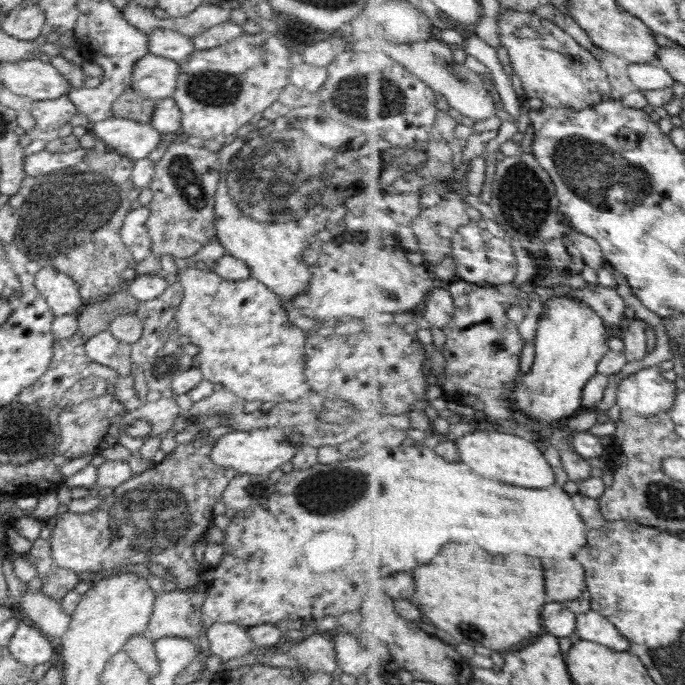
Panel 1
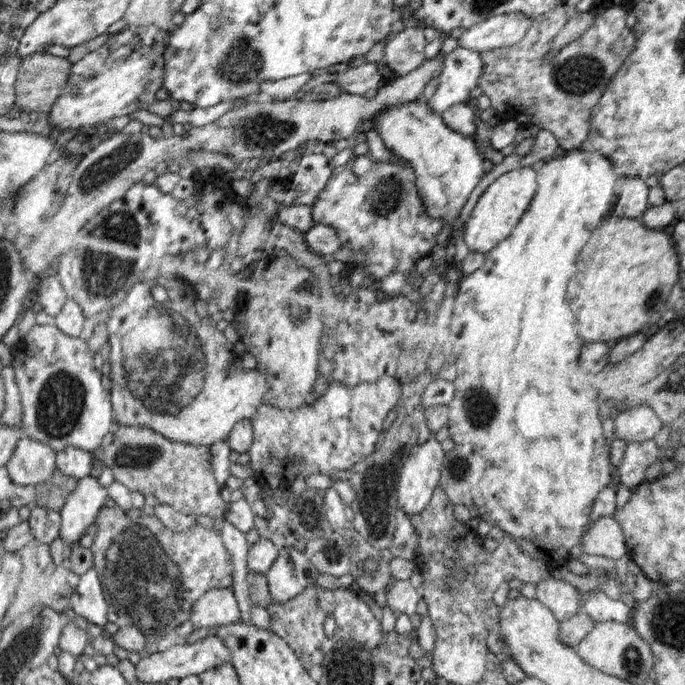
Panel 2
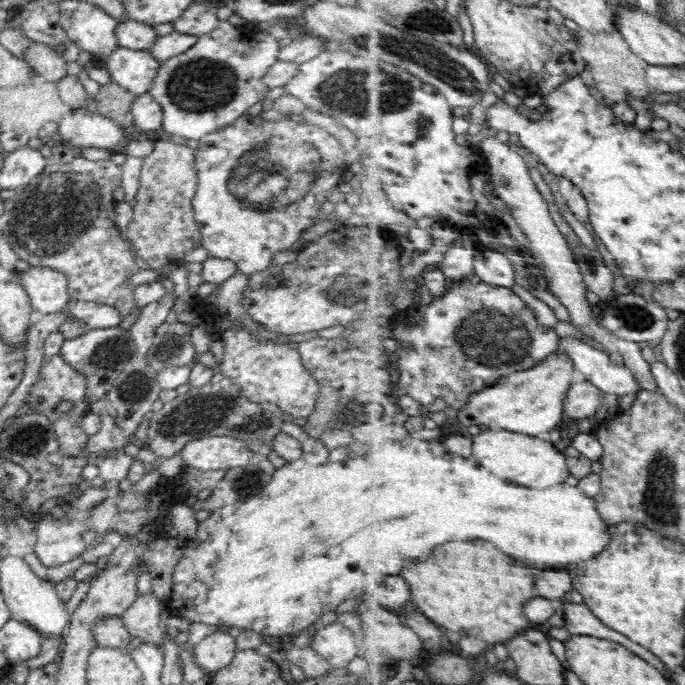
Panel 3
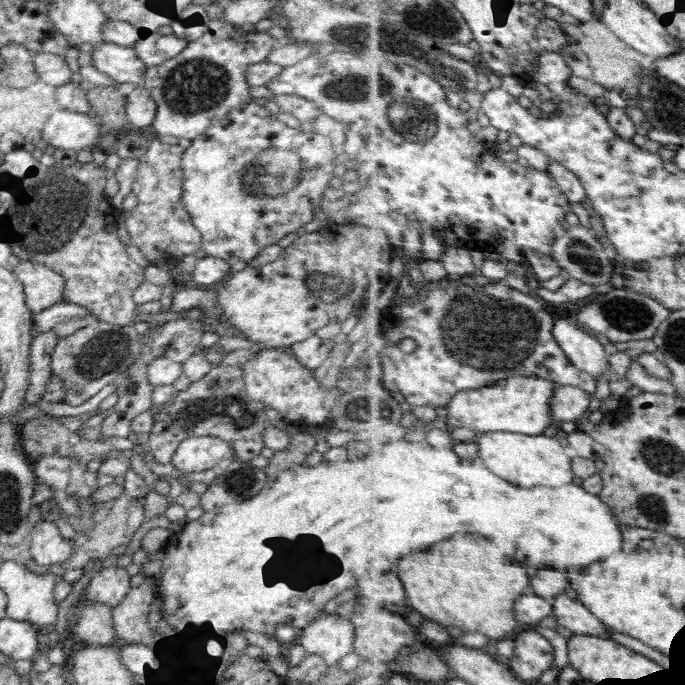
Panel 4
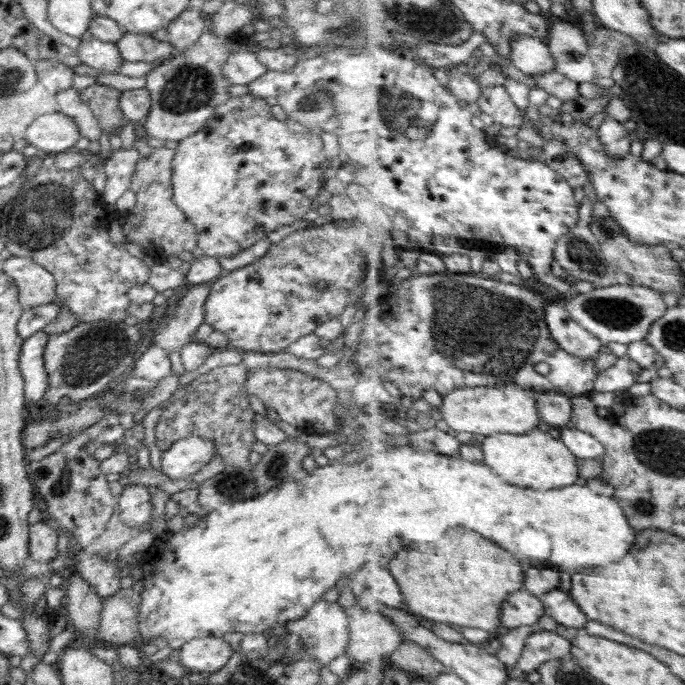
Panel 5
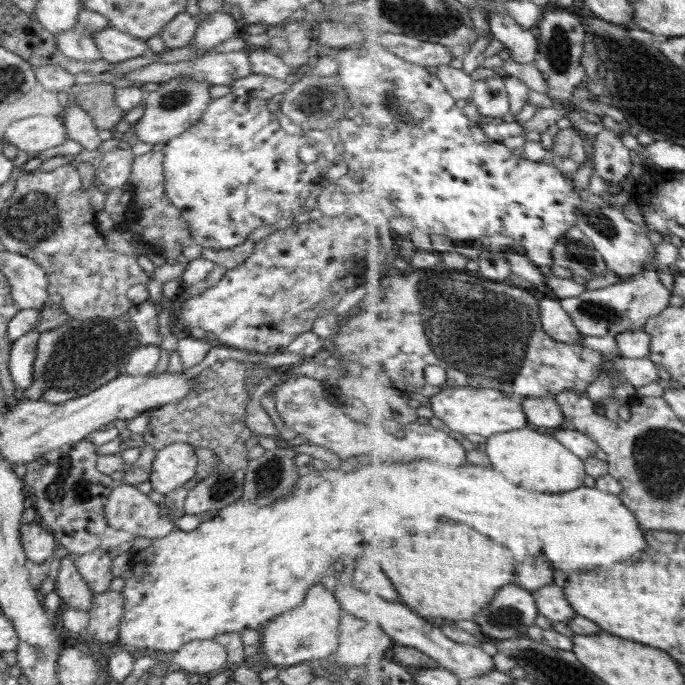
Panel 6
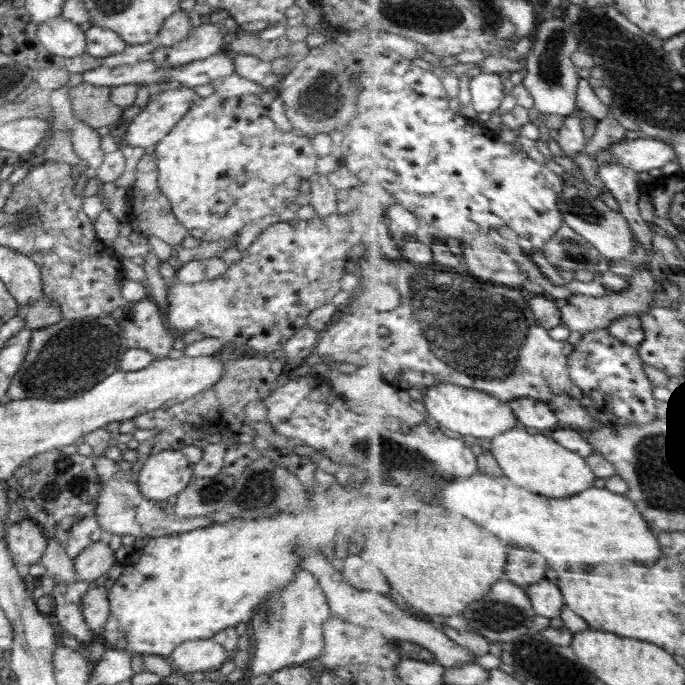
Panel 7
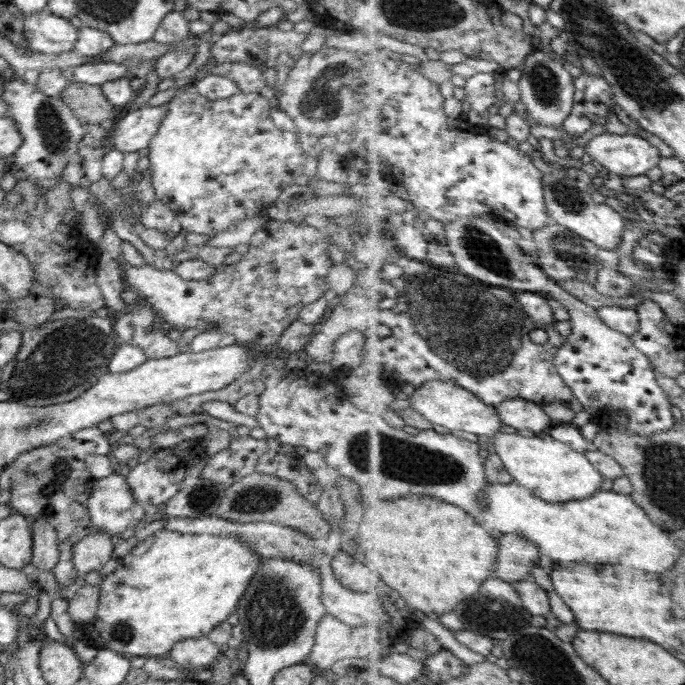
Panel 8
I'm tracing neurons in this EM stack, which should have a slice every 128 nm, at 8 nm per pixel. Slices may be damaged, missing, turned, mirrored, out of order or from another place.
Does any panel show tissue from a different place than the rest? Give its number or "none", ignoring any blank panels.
none

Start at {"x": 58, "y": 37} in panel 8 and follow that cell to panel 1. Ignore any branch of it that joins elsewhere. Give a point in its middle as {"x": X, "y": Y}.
{"x": 154, "y": 79}

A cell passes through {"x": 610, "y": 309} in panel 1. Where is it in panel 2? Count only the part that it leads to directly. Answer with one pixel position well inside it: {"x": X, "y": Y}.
{"x": 359, "y": 79}

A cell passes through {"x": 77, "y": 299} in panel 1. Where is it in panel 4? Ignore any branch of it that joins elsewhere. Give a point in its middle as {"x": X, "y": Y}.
{"x": 44, "y": 287}

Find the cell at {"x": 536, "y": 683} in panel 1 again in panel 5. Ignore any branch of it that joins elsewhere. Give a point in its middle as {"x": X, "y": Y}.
{"x": 546, "y": 646}

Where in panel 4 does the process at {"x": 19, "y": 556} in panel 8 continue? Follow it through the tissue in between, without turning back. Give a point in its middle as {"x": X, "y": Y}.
{"x": 47, "y": 546}

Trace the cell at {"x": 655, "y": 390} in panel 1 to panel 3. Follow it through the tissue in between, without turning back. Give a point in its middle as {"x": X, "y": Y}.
{"x": 594, "y": 365}

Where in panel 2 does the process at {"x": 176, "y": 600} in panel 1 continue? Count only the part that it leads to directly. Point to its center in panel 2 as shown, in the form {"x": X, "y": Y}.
{"x": 563, "y": 599}

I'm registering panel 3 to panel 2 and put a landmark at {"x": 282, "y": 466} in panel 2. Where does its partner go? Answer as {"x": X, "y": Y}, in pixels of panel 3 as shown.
{"x": 208, "y": 317}

